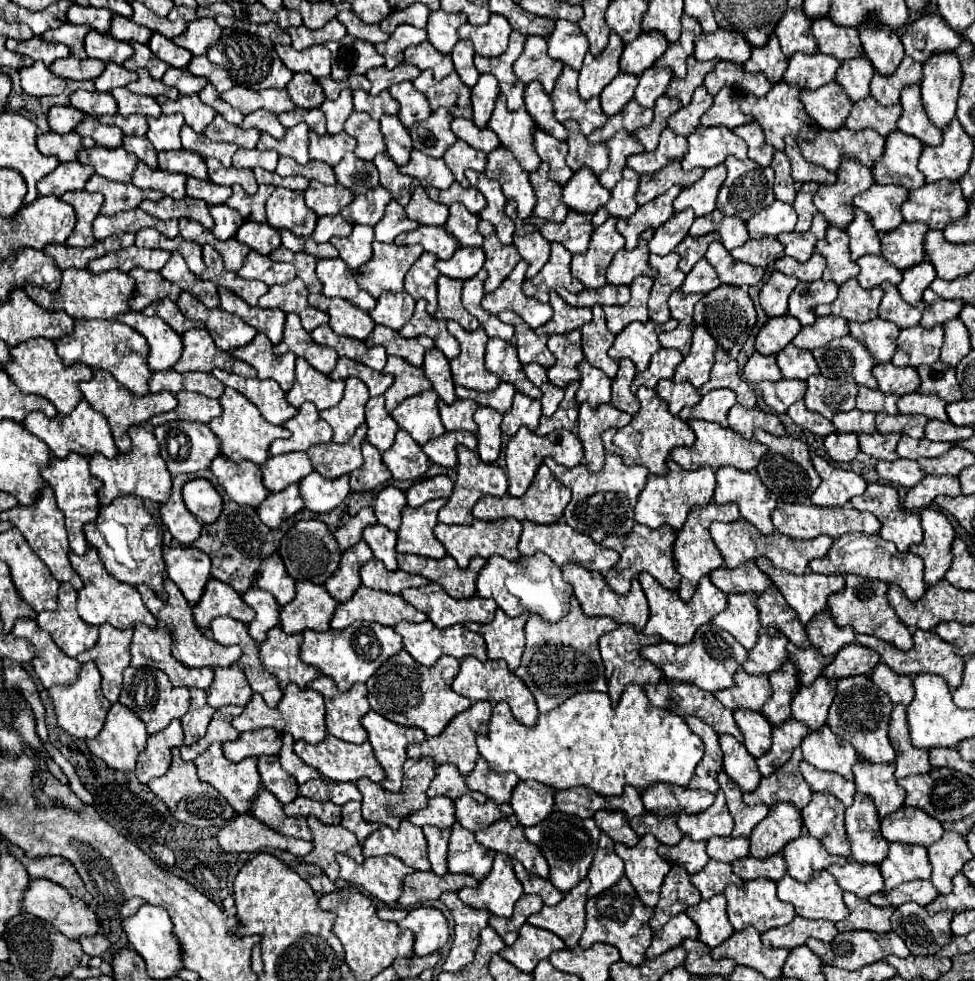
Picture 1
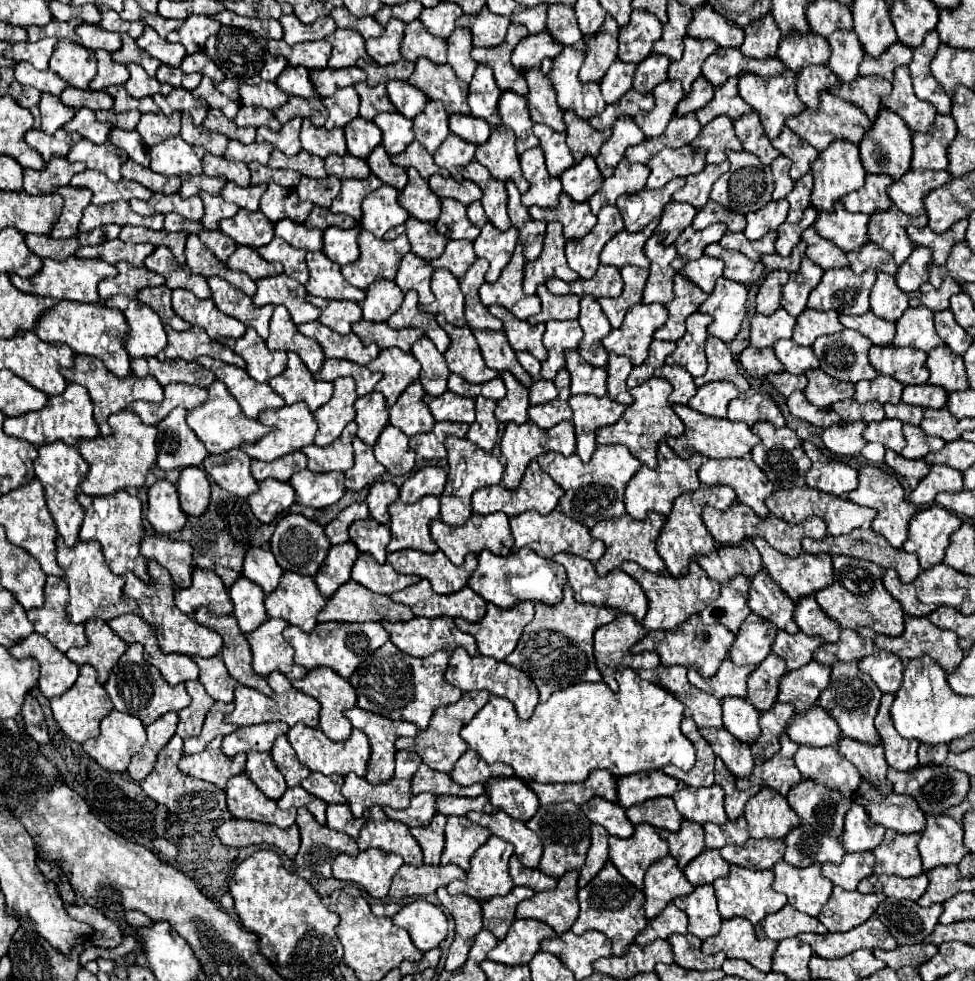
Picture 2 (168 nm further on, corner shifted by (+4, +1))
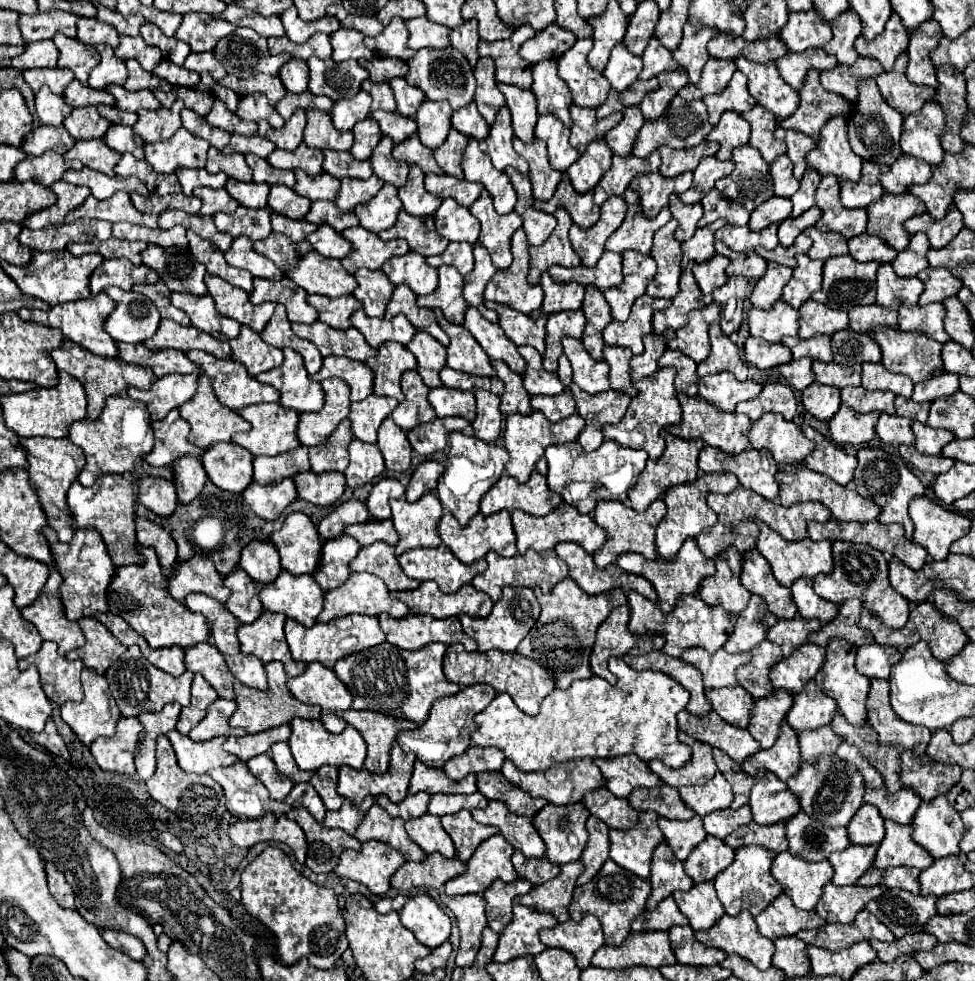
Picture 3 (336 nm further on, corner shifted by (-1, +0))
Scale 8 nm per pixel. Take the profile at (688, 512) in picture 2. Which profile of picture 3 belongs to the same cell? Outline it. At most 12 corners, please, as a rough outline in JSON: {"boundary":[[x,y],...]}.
{"boundary":[[701,473],[663,493],[655,545],[673,559],[687,537],[717,523],[707,493],[729,493],[731,473]]}

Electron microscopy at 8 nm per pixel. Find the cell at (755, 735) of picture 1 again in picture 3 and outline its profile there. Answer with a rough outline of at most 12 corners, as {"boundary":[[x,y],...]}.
{"boundary":[[739,685],[705,687],[715,713],[747,727],[753,697]]}

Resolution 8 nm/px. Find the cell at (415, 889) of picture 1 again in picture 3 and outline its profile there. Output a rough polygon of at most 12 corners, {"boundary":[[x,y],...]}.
{"boundary":[[427,855],[407,861],[391,877],[391,887],[441,889],[465,873],[461,859]]}

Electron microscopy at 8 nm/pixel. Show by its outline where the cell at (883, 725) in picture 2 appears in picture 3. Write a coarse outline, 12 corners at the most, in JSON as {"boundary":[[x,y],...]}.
{"boundary":[[871,679],[869,725],[879,743],[925,755],[931,731],[895,719],[889,683]]}

